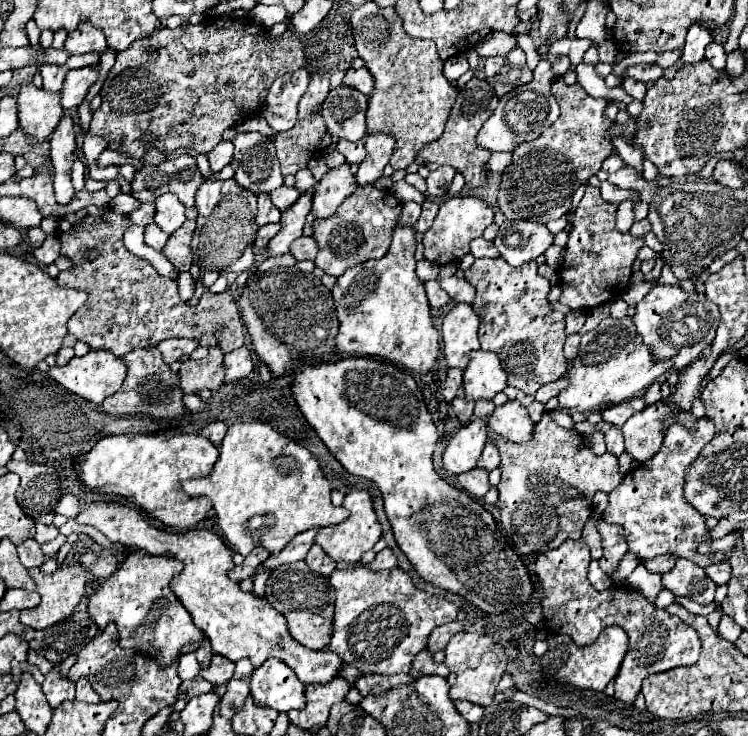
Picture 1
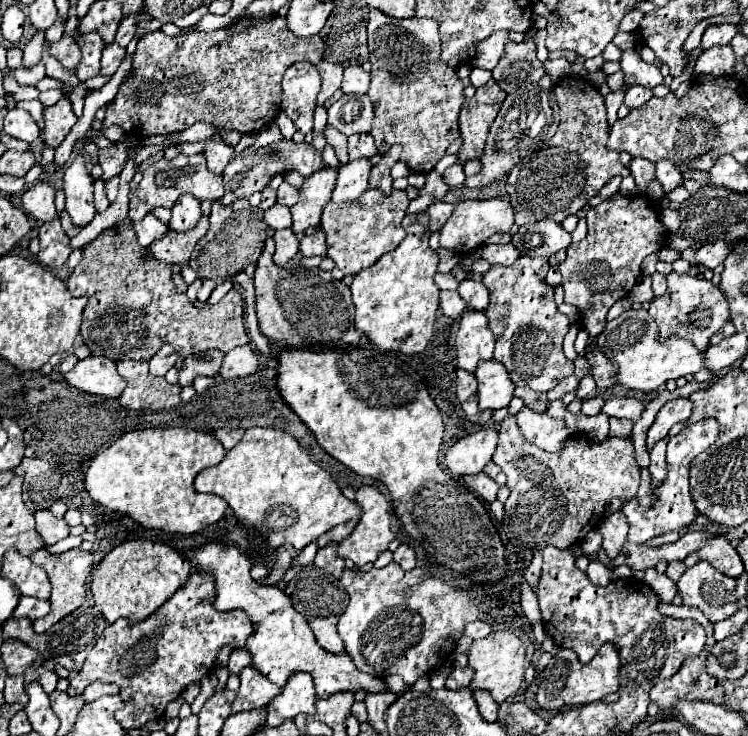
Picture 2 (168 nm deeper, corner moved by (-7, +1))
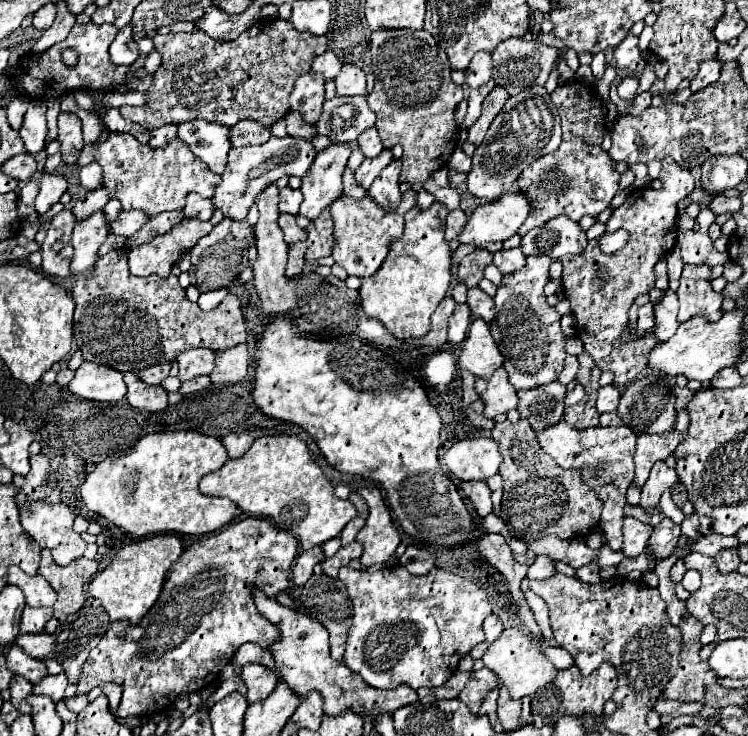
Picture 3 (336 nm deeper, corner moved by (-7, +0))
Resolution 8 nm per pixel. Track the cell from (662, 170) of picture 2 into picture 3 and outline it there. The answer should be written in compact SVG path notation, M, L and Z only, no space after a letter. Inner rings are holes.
M665 158L661 170L663 188L641 188L633 190L629 198L615 208L613 216L607 222L607 232L627 230L627 244L613 252L605 254L599 248L597 240L589 240L585 252L577 256L563 256L559 262L563 264L563 290L571 302L573 316L577 320L577 336L583 340L585 352L589 352L595 364L601 370L611 370L615 374L613 384L623 388L633 382L643 368L647 368L647 352L659 344L657 336L645 336L641 340L619 340L623 330L629 324L629 308L641 294L649 294L655 288L655 272L653 266L667 256L675 242L677 232L677 202L689 196L695 188L693 176L689 170L683 170L675 160Z

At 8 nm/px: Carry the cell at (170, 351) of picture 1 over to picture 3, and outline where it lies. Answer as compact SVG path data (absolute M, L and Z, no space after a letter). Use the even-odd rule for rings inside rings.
M163 362L163 364L155 364L155 366L149 366L145 370L139 372L139 378L149 384L149 386L159 386L163 378L169 376L169 370L171 370L171 362Z

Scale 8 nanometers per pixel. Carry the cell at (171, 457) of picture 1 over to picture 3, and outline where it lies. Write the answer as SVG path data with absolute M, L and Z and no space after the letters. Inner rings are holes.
M193 430L147 434L133 448L115 452L113 456L107 456L103 462L95 464L95 470L87 474L85 484L81 486L81 498L91 512L103 516L105 520L119 526L123 532L129 532L137 538L163 534L163 532L191 534L191 536L211 534L235 520L237 504L229 498L213 498L213 496L201 494L197 484L205 474L219 470L227 460L229 456L221 440L207 434L199 434Z

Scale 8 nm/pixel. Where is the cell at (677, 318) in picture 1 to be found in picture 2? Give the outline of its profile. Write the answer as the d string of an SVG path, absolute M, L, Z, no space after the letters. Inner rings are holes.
M667 275L667 291L661 297L655 297L649 307L649 315L655 319L659 327L659 341L675 335L689 339L697 349L705 351L709 347L709 339L729 321L727 299L717 285L707 279L697 279L689 275Z

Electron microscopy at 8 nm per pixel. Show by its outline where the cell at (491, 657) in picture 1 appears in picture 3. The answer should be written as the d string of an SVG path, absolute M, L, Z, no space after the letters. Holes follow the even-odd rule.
M505 628L501 632L501 636L485 652L483 662L487 668L491 668L501 678L501 684L505 684L509 688L509 694L515 700L519 700L523 696L531 696L545 684L551 684L551 680L555 680L555 672L557 672L557 668L545 656L541 646L537 644L537 640L519 628Z

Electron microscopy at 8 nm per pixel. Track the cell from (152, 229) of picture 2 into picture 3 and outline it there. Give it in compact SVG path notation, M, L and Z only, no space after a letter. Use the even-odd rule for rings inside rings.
M121 210L117 220L107 220L113 234L121 234L127 238L133 232L137 232L145 222L147 222L147 214L139 212L139 210Z

